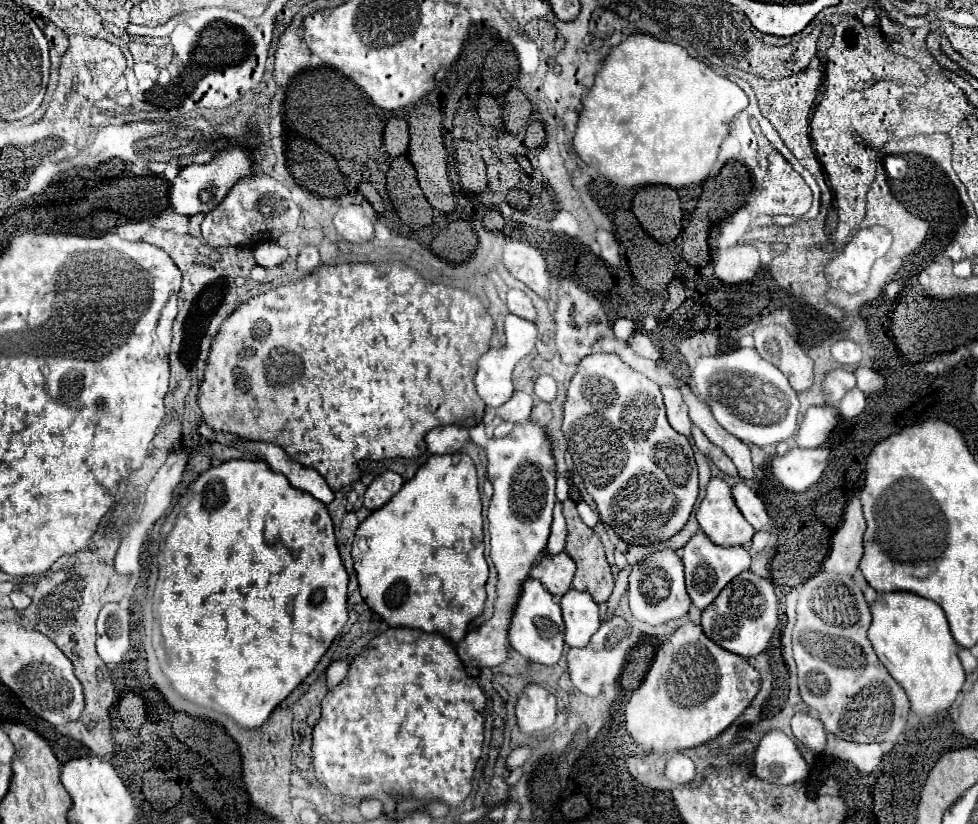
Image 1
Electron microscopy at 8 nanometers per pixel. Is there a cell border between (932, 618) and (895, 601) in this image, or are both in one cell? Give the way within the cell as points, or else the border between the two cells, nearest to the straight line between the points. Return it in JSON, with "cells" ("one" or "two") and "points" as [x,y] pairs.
{"cells":"one","points":[[935,613]]}

